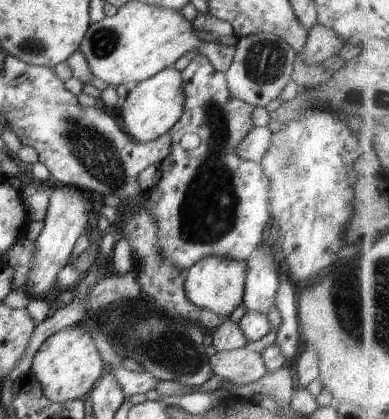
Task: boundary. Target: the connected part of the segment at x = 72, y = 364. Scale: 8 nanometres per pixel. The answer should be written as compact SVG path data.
M75 324L59 329L42 341L34 353L30 370L39 381L46 399L65 402L78 400L84 393L88 393L92 385L100 379L105 366L92 335L84 327Z

